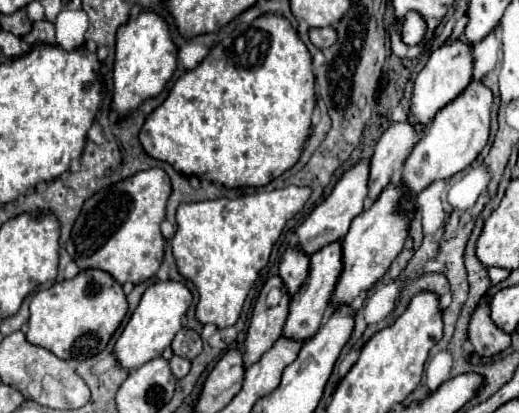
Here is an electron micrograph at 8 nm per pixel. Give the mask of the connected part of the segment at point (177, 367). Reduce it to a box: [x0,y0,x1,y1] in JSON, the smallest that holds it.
[170,356,190,378]

